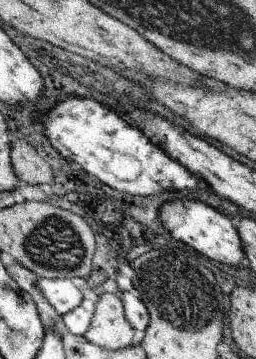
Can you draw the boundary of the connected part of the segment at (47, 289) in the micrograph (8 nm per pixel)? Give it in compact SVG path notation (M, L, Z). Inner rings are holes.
M42 278L37 280L35 285L41 291L41 295L47 299L47 303L50 303L60 316L73 311L81 303L82 294L73 286L69 278Z

